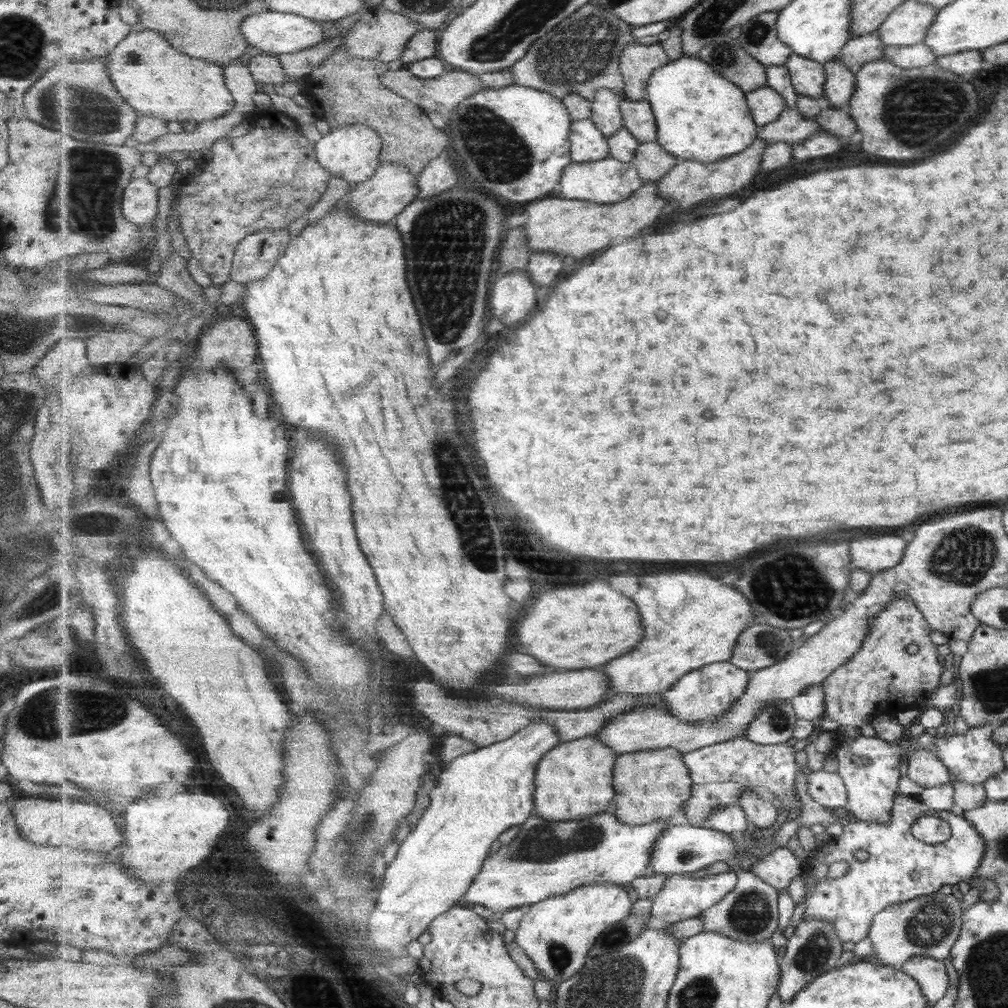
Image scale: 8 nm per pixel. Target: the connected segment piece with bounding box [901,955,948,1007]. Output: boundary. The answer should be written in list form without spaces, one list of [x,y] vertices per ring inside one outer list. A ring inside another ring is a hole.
[[[912,956],[902,964],[901,970],[913,977],[929,1007],[934,1005],[947,990],[947,973],[943,961],[928,956]]]

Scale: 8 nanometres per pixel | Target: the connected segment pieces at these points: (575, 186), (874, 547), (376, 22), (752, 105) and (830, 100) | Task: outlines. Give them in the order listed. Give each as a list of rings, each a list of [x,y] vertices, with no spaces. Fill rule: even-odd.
[[[607,157],[595,162],[572,162],[564,170],[557,194],[571,200],[591,200],[597,204],[615,204],[628,200],[644,187],[644,180],[633,162]]]
[[[879,536],[879,538],[861,538],[849,542],[849,556],[853,556],[852,568],[865,570],[871,575],[900,562],[908,545],[899,536]]]
[[[381,5],[369,8],[369,10],[343,34],[344,45],[347,54],[371,60],[382,60],[383,62],[393,62],[399,60],[405,52],[405,47],[409,39],[418,32],[424,31],[426,26],[422,22],[411,20],[408,16],[403,16],[398,12],[391,12]]]
[[[764,86],[746,93],[749,108],[759,126],[772,123],[788,108],[781,93],[770,86]]]
[[[830,60],[825,63],[827,82],[823,102],[833,108],[847,110],[849,97],[854,89],[854,74],[849,67],[838,60]]]

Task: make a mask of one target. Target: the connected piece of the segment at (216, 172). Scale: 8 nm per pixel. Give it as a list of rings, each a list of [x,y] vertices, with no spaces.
[[[261,109],[246,116],[251,123],[247,134],[241,138],[223,138],[215,142],[212,157],[198,163],[190,183],[178,190],[178,197],[170,212],[176,214],[193,257],[209,275],[212,285],[219,288],[231,281],[233,256],[243,238],[265,228],[287,228],[289,224],[293,224],[297,218],[307,214],[313,204],[321,200],[333,175],[321,166],[316,157],[316,143],[303,136],[295,119],[283,112],[267,112]]]

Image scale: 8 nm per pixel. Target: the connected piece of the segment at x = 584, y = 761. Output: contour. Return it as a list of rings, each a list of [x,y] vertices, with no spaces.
[[[597,736],[561,743],[540,761],[537,768],[534,814],[545,820],[583,820],[588,816],[611,812],[616,799],[614,768],[619,755]]]

